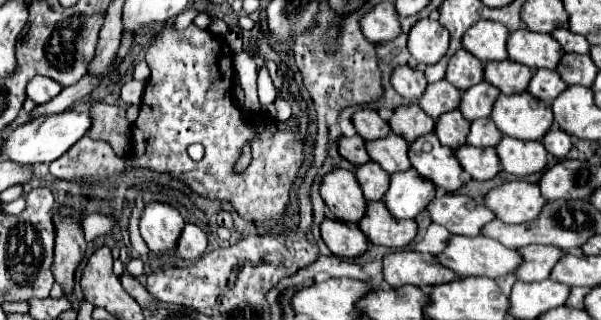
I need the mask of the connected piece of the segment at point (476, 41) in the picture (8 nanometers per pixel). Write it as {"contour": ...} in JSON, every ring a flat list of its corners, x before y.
{"contour":[[479,21,465,33,463,49,479,57,483,63,503,61,507,59,507,49,505,49,507,35,509,31,501,23]]}

